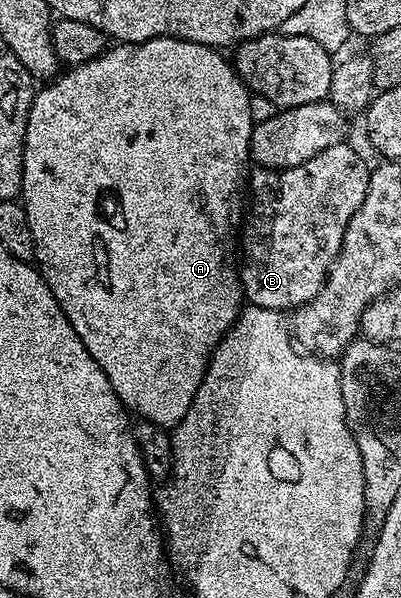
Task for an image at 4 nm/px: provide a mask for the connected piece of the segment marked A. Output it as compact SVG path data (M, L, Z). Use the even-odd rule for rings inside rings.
M153 38L111 45L108 52L94 61L67 69L66 75L63 73L47 81L43 85L46 87L38 90L28 112L28 124L24 132L20 201L28 216L28 228L32 228L36 269L56 296L56 304L60 304L64 316L68 316L84 348L88 348L96 364L100 364L104 376L108 376L122 405L127 411L135 415L138 413L139 419L165 428L173 428L180 420L184 420L204 380L214 347L233 326L244 305L236 254L230 251L230 241L233 238L235 241L236 227L244 214L242 194L244 198L248 186L246 162L251 161L250 137L256 117L250 111L251 91L247 90L241 76L234 71L231 59L222 54L225 53L221 49L183 38Z

